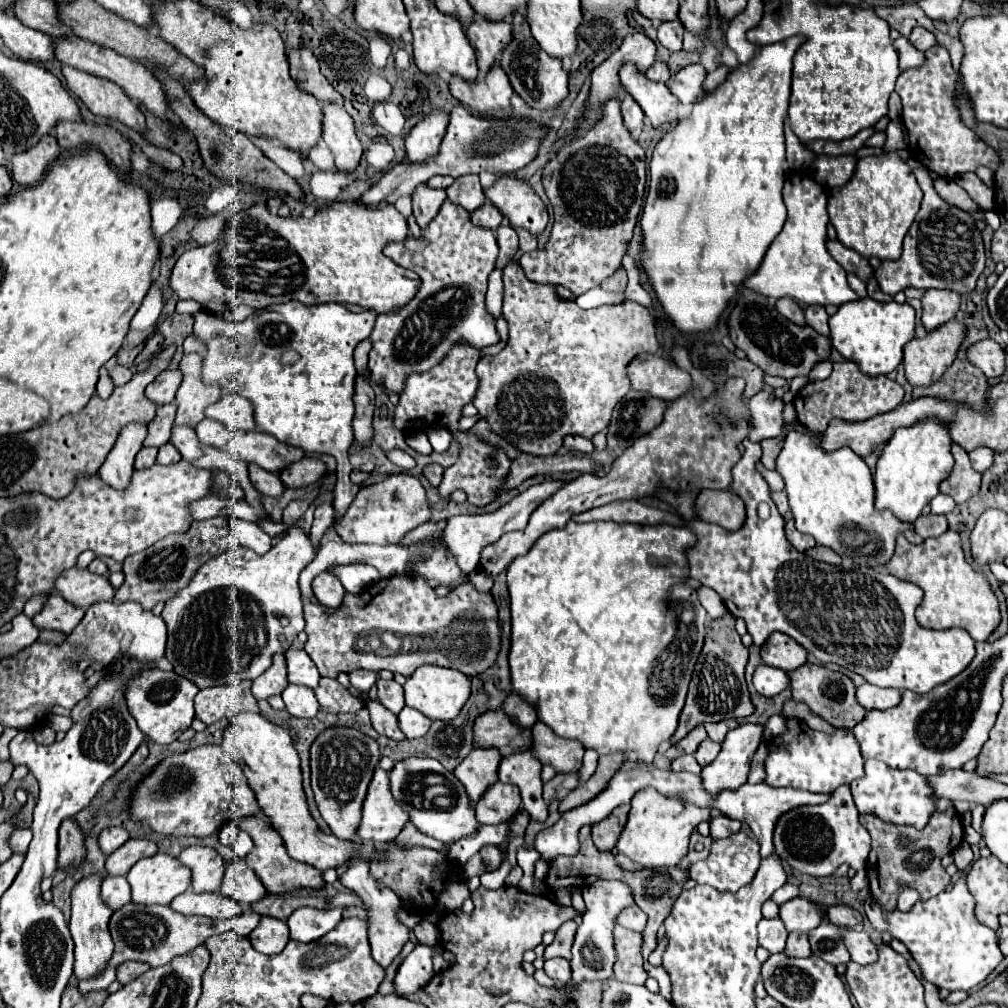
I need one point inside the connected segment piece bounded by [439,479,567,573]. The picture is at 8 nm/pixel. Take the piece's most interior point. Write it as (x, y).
(465, 535)

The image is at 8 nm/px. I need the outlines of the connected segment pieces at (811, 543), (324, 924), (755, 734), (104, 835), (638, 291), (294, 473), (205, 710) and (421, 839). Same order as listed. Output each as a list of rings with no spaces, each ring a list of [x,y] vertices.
[[[787,521],[785,523],[785,535],[789,539],[789,543],[797,549],[797,551],[805,551],[809,547],[815,547],[815,539],[811,539],[809,535],[803,535],[795,529],[795,523],[793,521]]]
[[[299,907],[295,909],[289,919],[289,931],[291,939],[309,943],[321,939],[325,933],[329,933],[339,921],[341,921],[341,907],[337,909],[315,909],[315,907]]]
[[[743,723],[727,733],[717,759],[701,773],[707,791],[717,793],[721,787],[737,789],[747,781],[751,759],[763,739],[763,729],[759,723]]]
[[[107,827],[99,835],[99,849],[105,855],[111,855],[115,849],[119,849],[129,839],[129,833],[123,827]]]
[[[623,257],[623,265],[625,265],[625,269],[627,269],[627,275],[629,275],[629,285],[627,285],[625,289],[626,300],[637,301],[637,303],[641,303],[641,305],[645,305],[645,307],[653,307],[653,301],[651,301],[651,295],[639,285],[639,269],[637,269],[637,263],[635,263],[635,259],[631,259],[631,257]]]
[[[303,457],[301,461],[281,471],[281,481],[287,487],[305,487],[317,483],[323,475],[325,475],[325,463],[311,457]]]
[[[217,685],[217,687],[199,689],[199,693],[195,695],[197,719],[201,719],[207,725],[219,721],[227,713],[231,699],[235,699],[235,691],[237,689],[231,685]]]
[[[407,823],[407,825],[403,827],[403,831],[401,831],[401,833],[397,835],[397,839],[395,839],[395,845],[403,847],[403,849],[407,849],[407,851],[409,851],[411,847],[415,847],[415,845],[429,847],[429,849],[439,849],[439,851],[447,851],[447,847],[445,847],[443,843],[439,843],[437,839],[431,839],[431,837],[419,833],[413,823]]]

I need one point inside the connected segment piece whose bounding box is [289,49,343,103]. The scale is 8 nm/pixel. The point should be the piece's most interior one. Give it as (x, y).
(304, 66)

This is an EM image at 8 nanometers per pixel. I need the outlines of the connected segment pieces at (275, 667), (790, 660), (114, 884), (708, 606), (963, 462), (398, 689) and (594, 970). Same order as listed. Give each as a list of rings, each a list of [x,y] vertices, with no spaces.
[[[279,653],[279,655],[273,655],[271,667],[263,675],[253,679],[251,693],[255,695],[257,701],[261,701],[273,695],[281,695],[285,687],[287,687],[287,667],[285,667],[283,653]]]
[[[775,631],[767,639],[767,643],[763,643],[761,659],[771,667],[777,667],[777,669],[789,673],[807,661],[807,651],[803,647],[799,647],[799,643],[795,643],[789,635]]]
[[[105,877],[101,883],[101,899],[113,911],[119,911],[131,901],[131,887],[125,877]]]
[[[701,585],[701,587],[697,589],[697,597],[699,597],[701,605],[705,607],[705,611],[709,613],[711,619],[717,619],[717,617],[721,617],[721,615],[727,613],[727,607],[725,607],[723,601],[719,599],[719,593],[717,593],[717,591],[711,591],[709,587],[703,587],[703,585]]]
[[[953,443],[951,453],[955,457],[955,465],[951,469],[951,475],[947,475],[947,479],[943,479],[939,491],[945,495],[951,495],[955,499],[955,503],[965,503],[967,499],[971,499],[981,485],[981,473],[977,473],[967,457],[967,451]]]
[[[379,679],[377,681],[377,699],[383,707],[387,707],[391,713],[399,713],[403,707],[405,707],[405,701],[403,701],[403,687],[399,683],[395,683],[393,679],[391,681],[385,681],[385,679]]]
[[[595,881],[593,885],[583,887],[583,899],[587,905],[587,911],[583,915],[583,923],[577,929],[573,949],[571,949],[571,981],[583,983],[583,981],[605,981],[613,977],[613,963],[615,963],[615,951],[613,951],[613,925],[615,917],[621,909],[635,903],[635,897],[631,895],[631,889],[625,883],[619,881]]]

